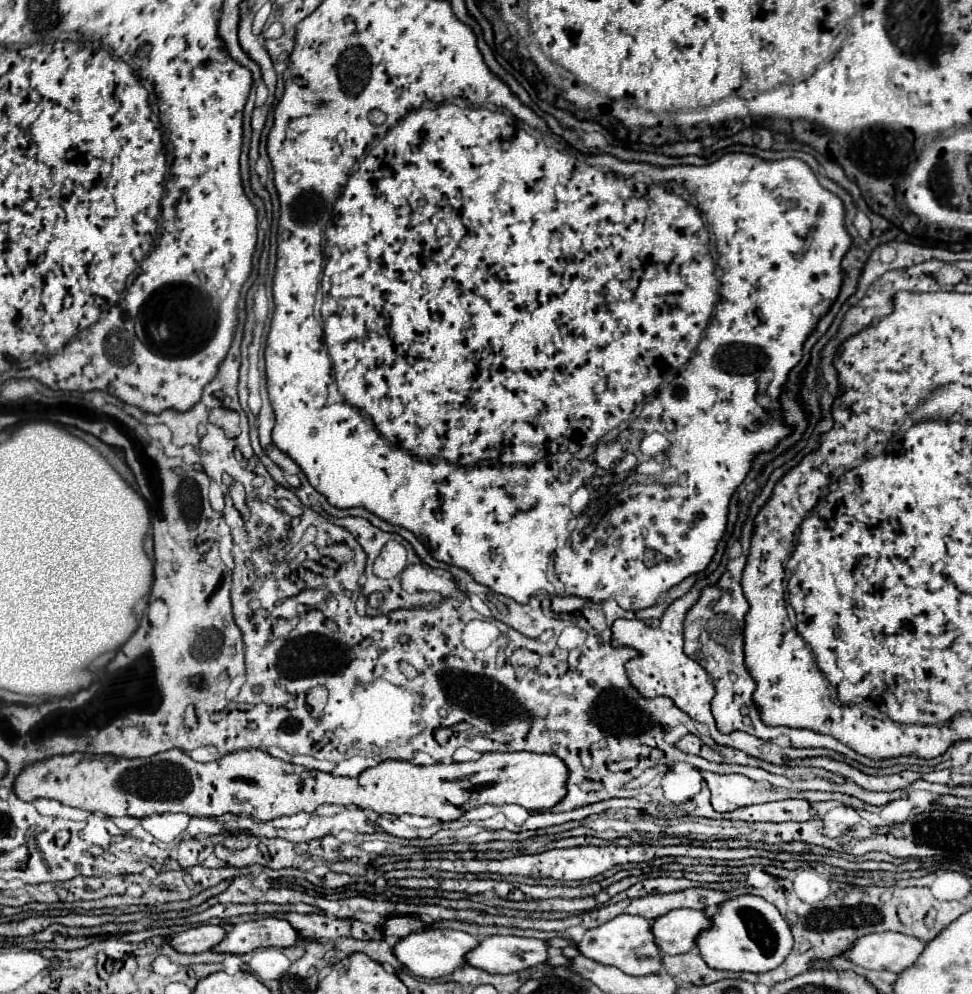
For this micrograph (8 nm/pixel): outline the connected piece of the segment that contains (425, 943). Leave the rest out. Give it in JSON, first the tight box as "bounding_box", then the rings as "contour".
{"bounding_box":[394,928,478,978],"contour":[[[430,928],[426,932],[418,932],[418,934],[410,934],[404,940],[398,940],[394,944],[394,954],[396,958],[408,966],[408,970],[420,978],[440,978],[446,974],[452,974],[454,970],[466,966],[466,954],[470,950],[474,950],[474,946],[478,946],[478,938],[468,934],[468,932],[460,932],[460,930],[450,930],[450,928]]]}

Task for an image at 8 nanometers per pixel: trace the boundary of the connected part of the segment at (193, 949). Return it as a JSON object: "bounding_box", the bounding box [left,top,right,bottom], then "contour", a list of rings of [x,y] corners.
{"bounding_box":[172,924,228,954],"contour":[[[200,924],[196,928],[190,928],[186,932],[180,932],[172,938],[172,946],[178,952],[186,952],[186,954],[198,954],[198,952],[206,952],[214,946],[218,946],[218,942],[222,942],[222,938],[226,938],[228,930],[226,926],[218,926],[218,924]]]}

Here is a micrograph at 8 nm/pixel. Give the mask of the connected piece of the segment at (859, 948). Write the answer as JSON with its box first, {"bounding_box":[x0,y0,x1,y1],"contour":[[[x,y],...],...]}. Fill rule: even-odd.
{"bounding_box":[844,932,926,974],"contour":[[[878,932],[858,938],[852,950],[844,954],[844,958],[866,970],[888,970],[900,974],[916,962],[924,948],[926,944],[914,936]]]}

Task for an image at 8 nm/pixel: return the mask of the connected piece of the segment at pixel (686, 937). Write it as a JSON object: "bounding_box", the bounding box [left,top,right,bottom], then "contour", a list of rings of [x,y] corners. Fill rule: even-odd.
{"bounding_box":[652,910,710,954],"contour":[[[670,910],[652,922],[656,944],[664,954],[686,954],[694,946],[694,938],[710,926],[710,916],[704,910]]]}

